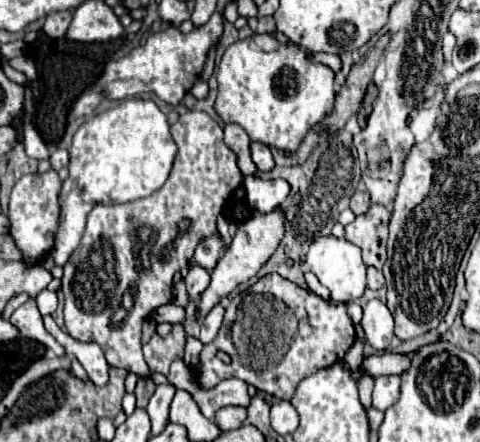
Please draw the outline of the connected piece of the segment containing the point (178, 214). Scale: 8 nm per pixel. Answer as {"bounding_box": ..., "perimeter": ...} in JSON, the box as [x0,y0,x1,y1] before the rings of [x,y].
{"bounding_box":[63,110,243,378],"perimeter":[[[187,110],[171,126],[171,136],[177,144],[177,156],[173,170],[157,192],[147,198],[127,204],[97,204],[87,216],[87,230],[81,238],[77,252],[63,268],[63,294],[65,294],[65,326],[67,332],[79,342],[97,342],[111,366],[125,368],[141,378],[143,366],[147,366],[141,352],[141,326],[143,320],[159,306],[171,300],[173,274],[185,268],[197,244],[217,232],[217,216],[229,198],[229,194],[241,184],[243,174],[237,168],[235,154],[223,142],[223,128],[205,112]]]}

